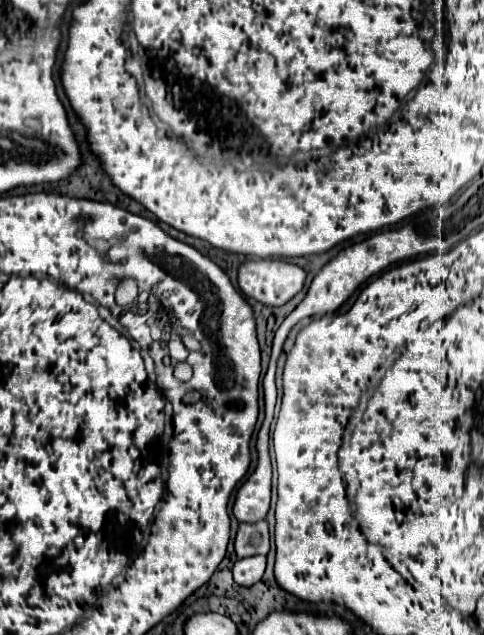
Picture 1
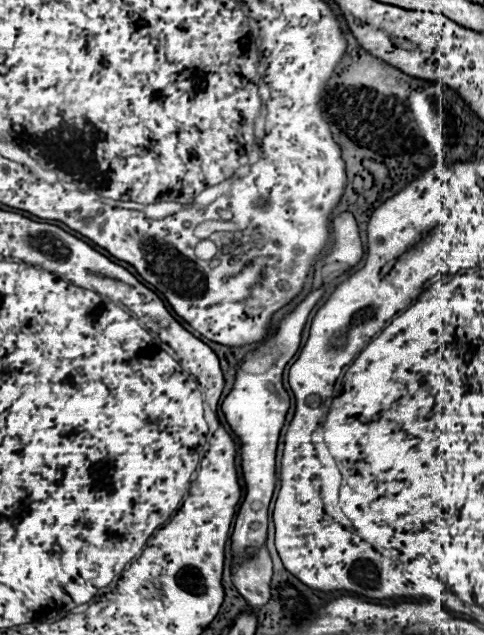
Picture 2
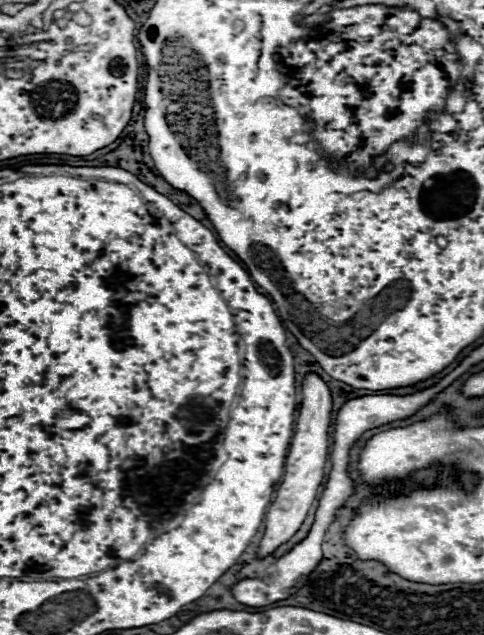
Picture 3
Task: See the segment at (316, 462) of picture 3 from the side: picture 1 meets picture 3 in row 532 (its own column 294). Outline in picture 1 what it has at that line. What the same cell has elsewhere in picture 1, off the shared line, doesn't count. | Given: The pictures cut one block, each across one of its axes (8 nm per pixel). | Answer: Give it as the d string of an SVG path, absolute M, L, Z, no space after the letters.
M246 260L238 268L240 290L266 306L286 304L306 280L306 272L286 260Z

